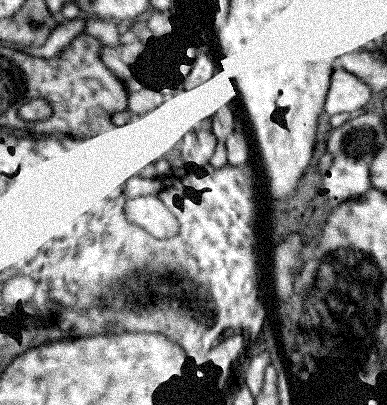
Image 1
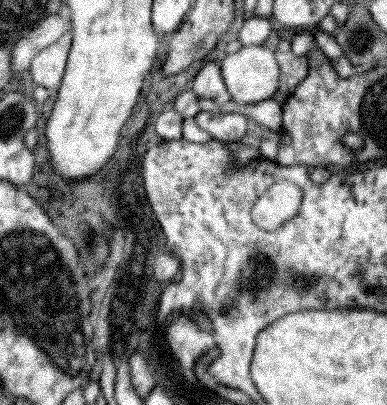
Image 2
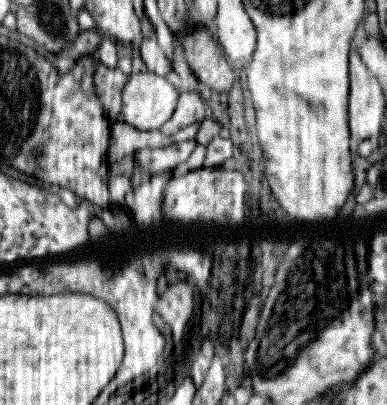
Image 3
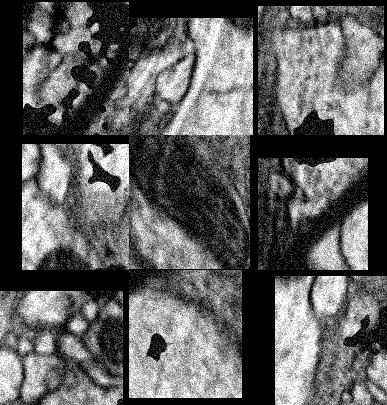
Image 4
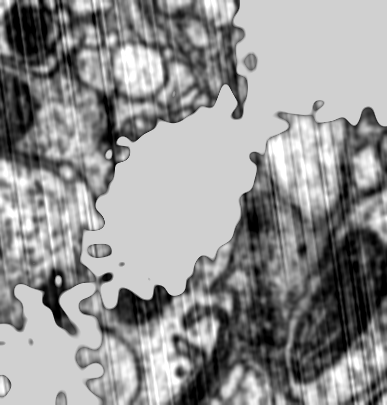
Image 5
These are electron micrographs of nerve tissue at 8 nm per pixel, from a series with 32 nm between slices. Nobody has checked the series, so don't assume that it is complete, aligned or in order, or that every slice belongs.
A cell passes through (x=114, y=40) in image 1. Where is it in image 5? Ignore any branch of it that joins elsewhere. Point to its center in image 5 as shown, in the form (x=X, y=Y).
(x=91, y=34)

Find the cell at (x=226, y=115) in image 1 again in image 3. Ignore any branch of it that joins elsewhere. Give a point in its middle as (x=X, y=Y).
(x=208, y=130)

